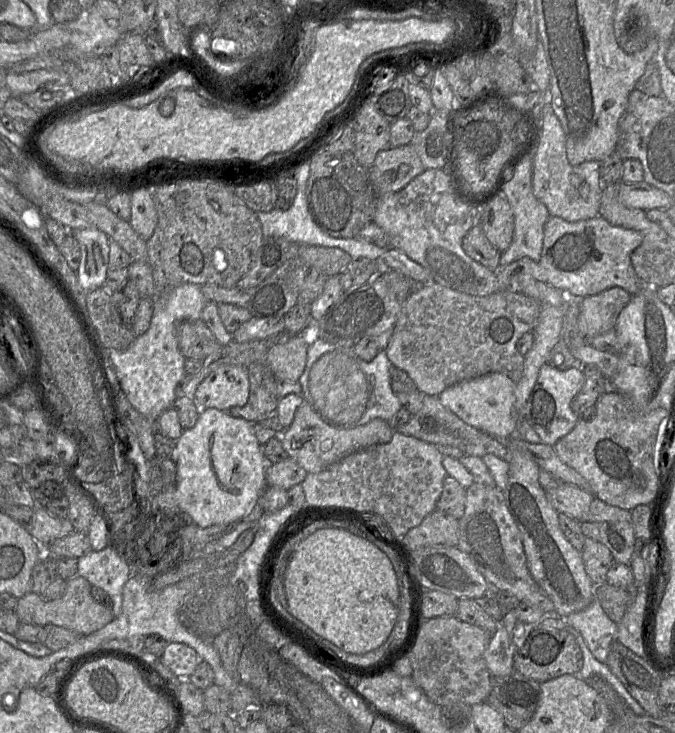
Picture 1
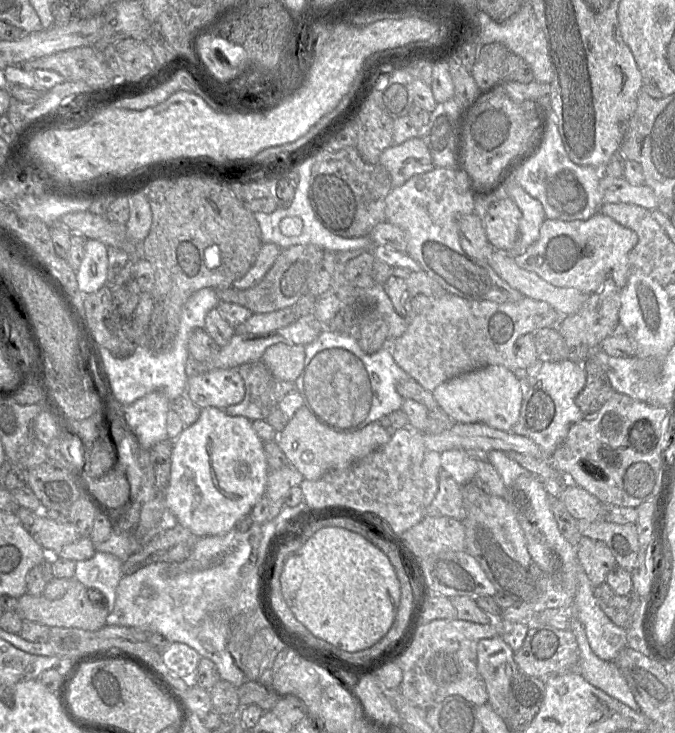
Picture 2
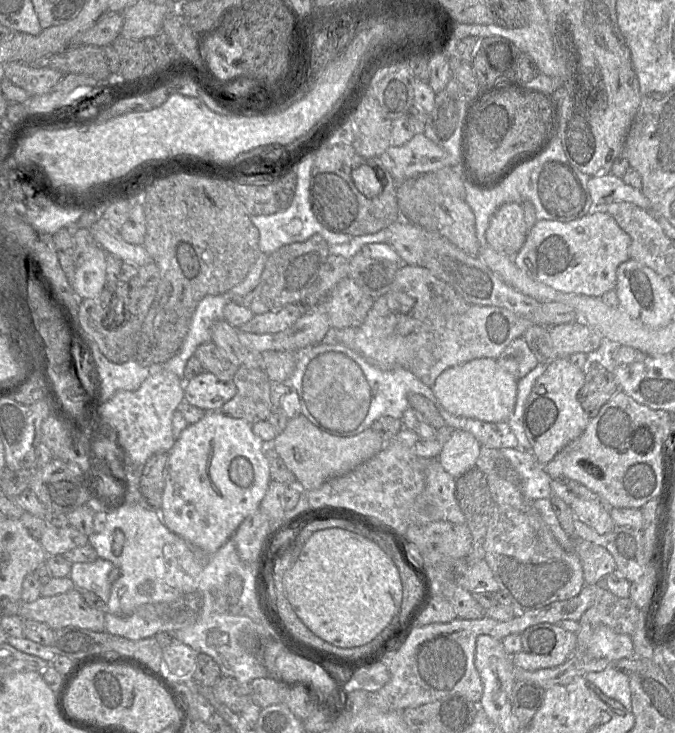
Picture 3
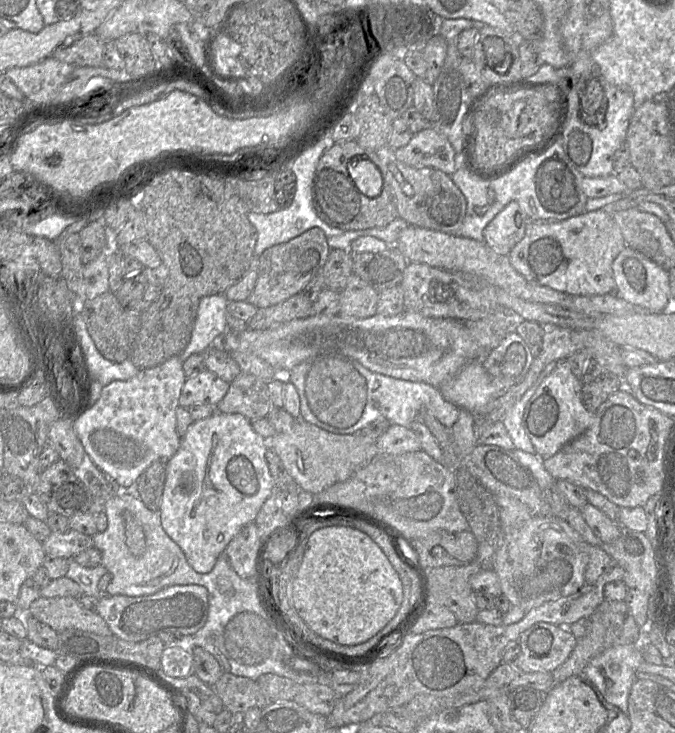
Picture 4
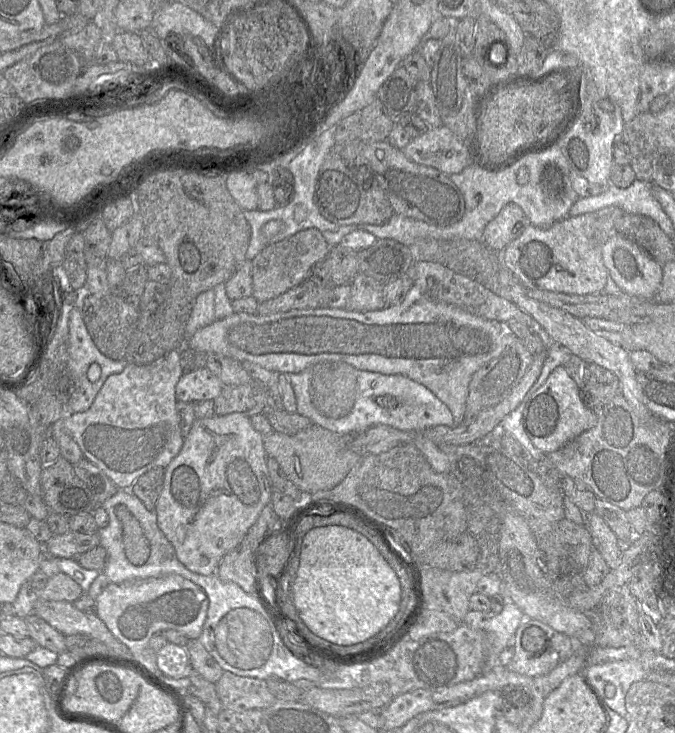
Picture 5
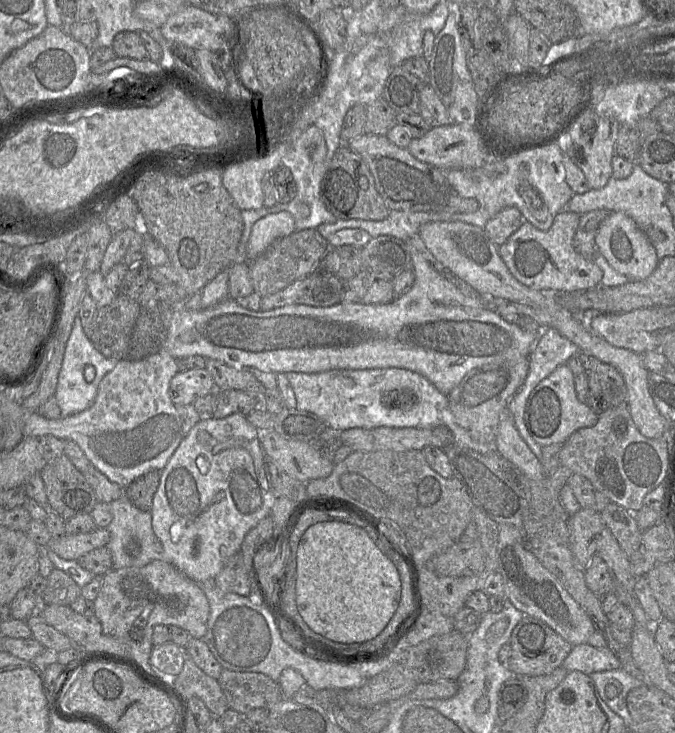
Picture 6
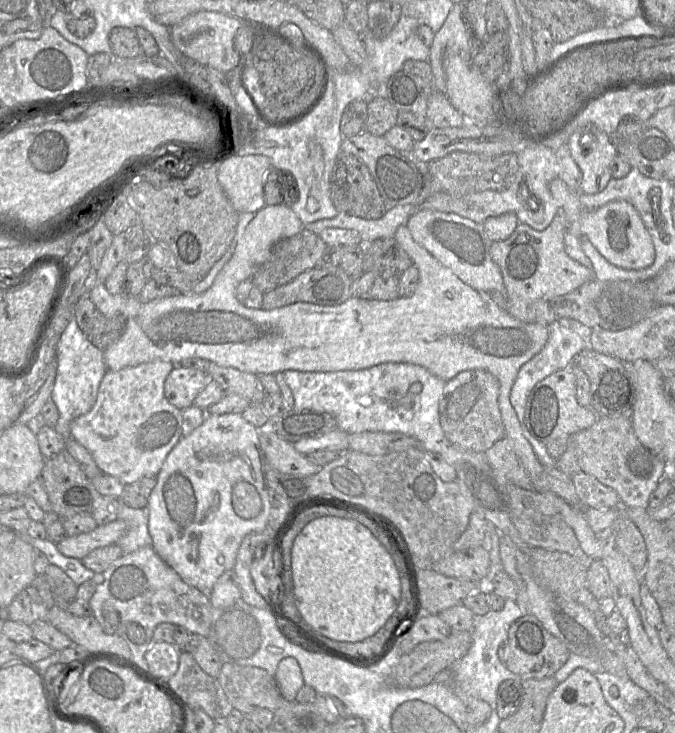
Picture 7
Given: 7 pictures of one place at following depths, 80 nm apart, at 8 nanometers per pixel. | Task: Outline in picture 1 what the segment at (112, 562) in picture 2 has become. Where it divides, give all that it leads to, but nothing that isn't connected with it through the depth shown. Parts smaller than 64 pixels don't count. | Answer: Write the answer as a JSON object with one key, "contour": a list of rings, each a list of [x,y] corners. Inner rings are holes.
{"contour":[[[108,545],[100,551],[91,551],[88,554],[78,558],[77,575],[85,578],[91,586],[97,586],[103,589],[112,600],[111,611],[114,617],[118,616],[122,608],[122,590],[125,583],[131,577],[131,569],[122,559],[117,550]]]}

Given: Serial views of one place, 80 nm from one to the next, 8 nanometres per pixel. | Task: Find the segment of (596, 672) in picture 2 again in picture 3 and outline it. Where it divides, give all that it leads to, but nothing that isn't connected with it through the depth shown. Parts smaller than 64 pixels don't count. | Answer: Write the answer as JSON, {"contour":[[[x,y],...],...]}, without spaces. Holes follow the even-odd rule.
{"contour":[[[612,666],[601,672],[588,672],[583,675],[587,681],[594,684],[607,697],[620,702],[628,711],[632,710],[629,676]]]}

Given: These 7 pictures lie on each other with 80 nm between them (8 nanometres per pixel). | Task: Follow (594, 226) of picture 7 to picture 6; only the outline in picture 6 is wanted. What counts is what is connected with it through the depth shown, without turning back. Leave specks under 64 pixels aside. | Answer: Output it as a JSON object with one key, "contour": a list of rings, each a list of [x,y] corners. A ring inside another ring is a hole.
{"contour":[[[610,212],[602,221],[595,236],[595,245],[597,252],[611,267],[630,280],[646,279],[658,265],[658,257],[652,243],[635,221],[623,212]]]}

